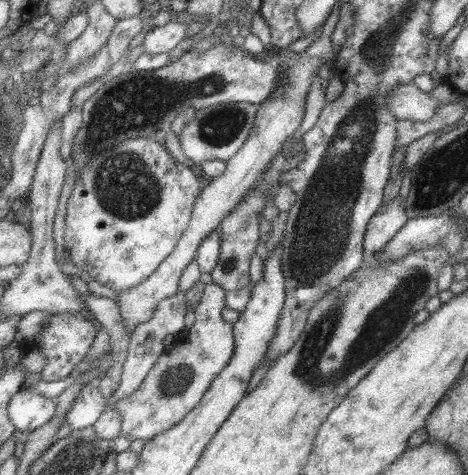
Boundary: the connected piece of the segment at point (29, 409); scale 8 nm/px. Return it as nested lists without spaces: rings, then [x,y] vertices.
[[[23,387],[10,398],[7,416],[15,430],[28,434],[48,423],[55,415],[55,401]]]

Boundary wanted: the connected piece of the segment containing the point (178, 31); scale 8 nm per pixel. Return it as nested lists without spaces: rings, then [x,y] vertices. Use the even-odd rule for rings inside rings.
[[[173,19],[162,26],[149,29],[144,34],[142,45],[145,54],[167,53],[186,36],[189,20]]]

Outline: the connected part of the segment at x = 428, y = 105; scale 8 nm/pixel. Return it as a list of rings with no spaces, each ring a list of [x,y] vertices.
[[[407,83],[393,87],[387,93],[387,108],[396,120],[426,122],[439,107],[428,93],[421,92],[415,84]]]

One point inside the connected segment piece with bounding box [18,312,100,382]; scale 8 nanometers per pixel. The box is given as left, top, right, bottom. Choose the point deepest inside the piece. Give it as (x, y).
(64, 341)

